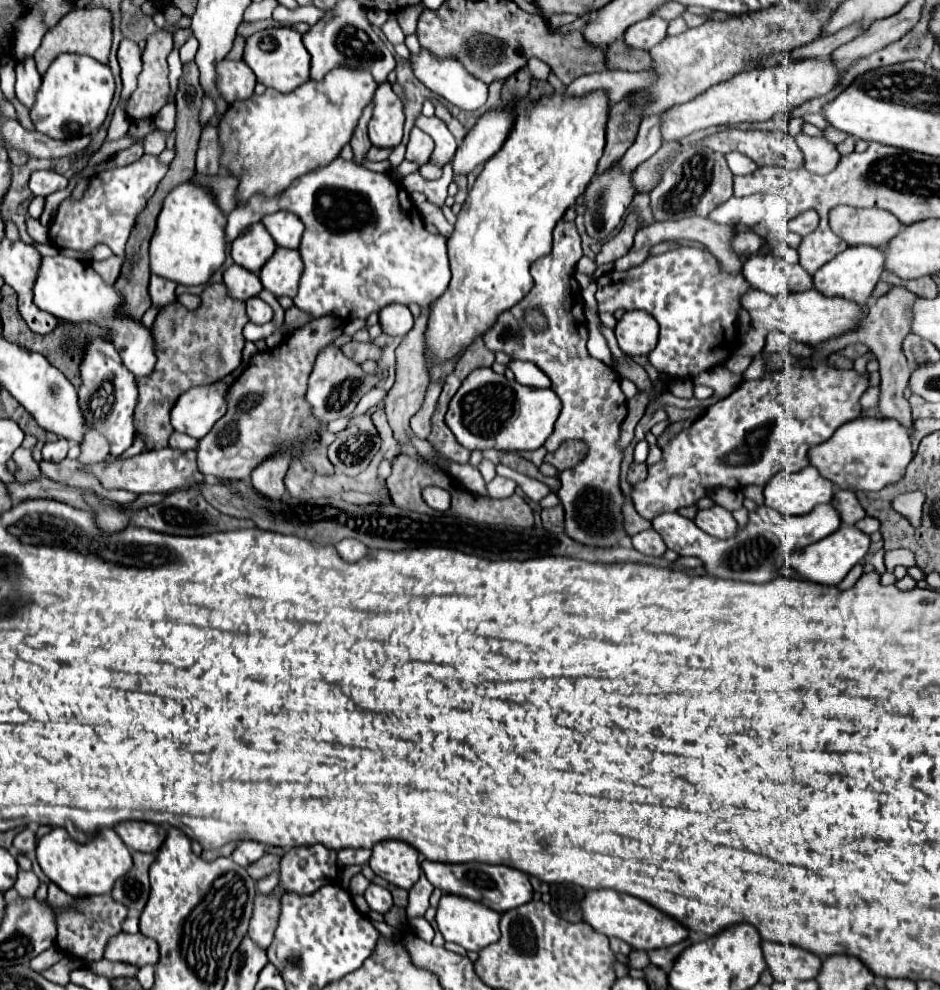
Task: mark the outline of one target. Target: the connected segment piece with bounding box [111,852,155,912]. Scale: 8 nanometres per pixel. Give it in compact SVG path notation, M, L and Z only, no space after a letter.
M133 852L133 868L123 874L113 886L113 900L121 902L129 910L141 912L149 898L149 866L155 860L155 854Z

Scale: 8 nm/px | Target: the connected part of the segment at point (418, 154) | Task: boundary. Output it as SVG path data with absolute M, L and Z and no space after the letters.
M413 128L411 136L409 136L409 144L407 144L407 160L417 162L419 166L429 162L429 156L433 152L433 140L431 136L427 136L423 130Z

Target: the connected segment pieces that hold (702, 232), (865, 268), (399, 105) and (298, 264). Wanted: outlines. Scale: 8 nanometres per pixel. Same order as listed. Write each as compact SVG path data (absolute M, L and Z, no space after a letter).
M681 218L681 220L653 222L653 224L645 226L645 228L641 228L641 230L637 230L633 248L625 256L615 260L615 270L629 270L633 266L639 266L641 262L645 262L645 258L649 254L649 248L659 244L659 242L665 242L665 240L695 240L695 242L701 242L703 246L707 246L707 250L721 262L725 272L735 274L741 268L741 264L743 264L741 258L735 258L735 252L731 248L731 240L735 238L735 232L737 232L737 228L721 226L719 222L713 222L711 218Z
M849 246L841 254L837 254L831 262L821 266L813 274L813 286L825 294L825 296L839 296L845 300L855 300L859 304L867 304L875 284L881 278L881 272L885 270L885 254L881 248L875 246Z
M389 82L379 84L373 98L373 116L369 120L369 140L377 148L395 148L403 138L403 102L391 90Z
M277 248L273 252L273 258L265 262L265 266L259 272L259 278L263 282L263 288L279 296L293 298L299 288L299 278L303 274L303 260L299 250L289 248Z

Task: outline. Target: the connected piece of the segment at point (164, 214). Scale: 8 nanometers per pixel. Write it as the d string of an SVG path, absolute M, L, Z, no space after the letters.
M191 180L175 186L163 200L157 230L151 238L151 272L185 286L205 284L225 262L225 216L213 192Z

